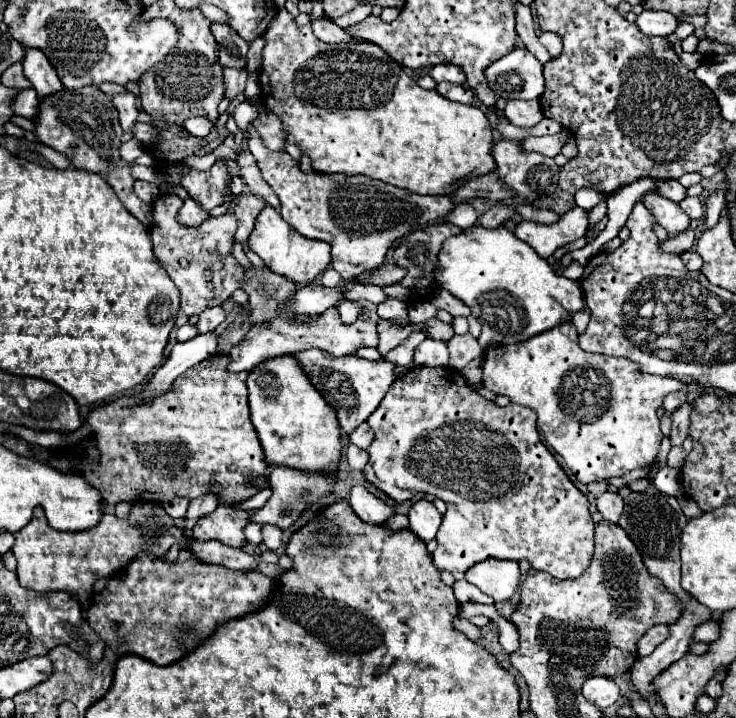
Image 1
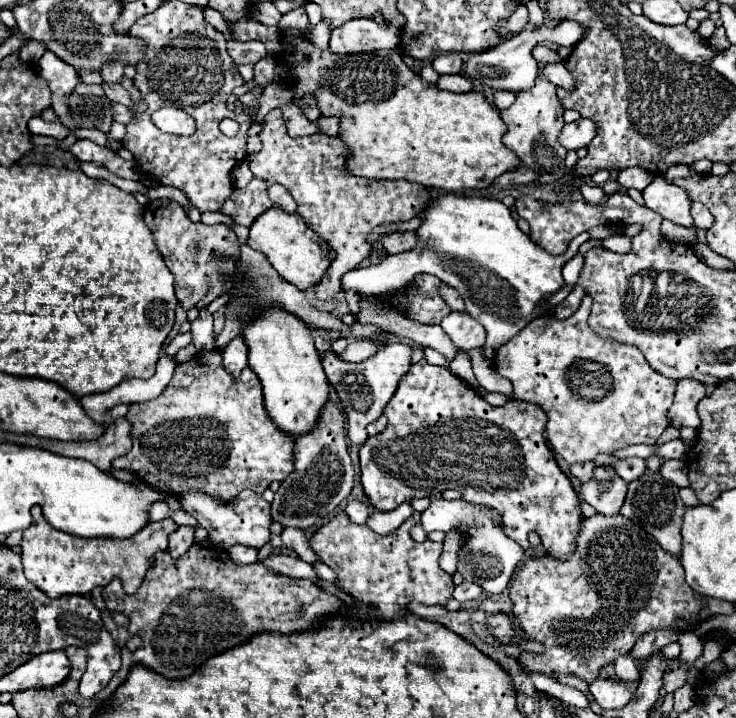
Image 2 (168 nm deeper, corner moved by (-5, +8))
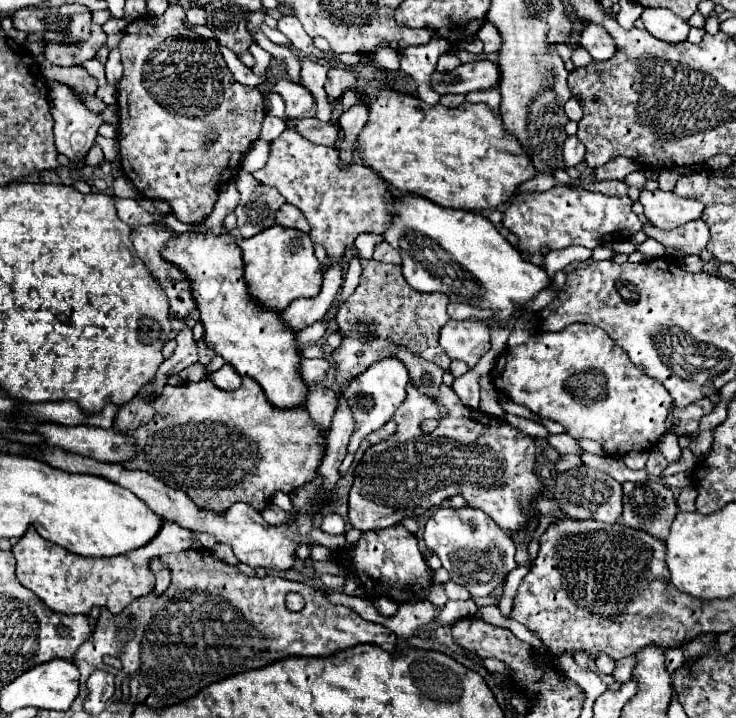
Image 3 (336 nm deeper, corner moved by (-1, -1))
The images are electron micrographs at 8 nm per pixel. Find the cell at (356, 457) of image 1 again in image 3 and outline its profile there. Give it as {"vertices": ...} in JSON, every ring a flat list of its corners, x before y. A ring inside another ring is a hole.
{"vertices":[[386,358,386,360,378,360,378,364,372,364,366,372,362,372,362,376,354,378,344,390,342,396,346,398,348,406,352,408,352,416,356,420,356,428,350,440,350,450,356,450,358,444,374,430,378,430,380,426,384,426,394,412,398,410,398,406,404,402,406,398,406,384,410,382,408,370,406,366,396,360,396,358]]}

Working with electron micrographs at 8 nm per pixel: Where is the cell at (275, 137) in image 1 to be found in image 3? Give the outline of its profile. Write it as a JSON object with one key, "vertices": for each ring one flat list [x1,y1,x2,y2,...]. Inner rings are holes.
{"vertices":[[302,118,296,122,296,130,310,142,334,146,338,138,338,128,330,122,320,122,318,118]]}

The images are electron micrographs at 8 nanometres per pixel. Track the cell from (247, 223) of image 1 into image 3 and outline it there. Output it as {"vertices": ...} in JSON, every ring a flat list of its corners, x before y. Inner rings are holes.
{"vertices":[[238,172,234,182,240,192,240,204,236,206,238,230,244,238,252,238,274,224,274,214,286,200,274,188,258,184,248,172]]}

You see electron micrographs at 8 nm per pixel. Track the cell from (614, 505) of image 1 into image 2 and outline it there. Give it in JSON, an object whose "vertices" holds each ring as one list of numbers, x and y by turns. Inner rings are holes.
{"vertices":[[596,467,592,479,588,483,582,483,578,493,598,513,616,515,624,503,626,489,628,483,620,475,606,471,606,467]]}

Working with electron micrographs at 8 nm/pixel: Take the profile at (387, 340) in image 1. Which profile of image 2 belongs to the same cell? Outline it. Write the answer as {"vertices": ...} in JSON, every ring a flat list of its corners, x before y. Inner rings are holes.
{"vertices":[[352,341,342,353,338,353,338,357,346,363,356,363,356,361,364,361,370,355,374,355,384,343,382,341]]}

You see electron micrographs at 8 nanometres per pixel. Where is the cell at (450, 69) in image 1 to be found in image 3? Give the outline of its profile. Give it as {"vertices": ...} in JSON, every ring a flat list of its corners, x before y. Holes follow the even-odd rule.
{"vertices":[[446,52,446,54,440,56,440,60,438,60,438,64,436,64,436,70,438,70,438,72,448,72,448,70,454,70,458,64,460,64,458,56,456,56,454,52]]}

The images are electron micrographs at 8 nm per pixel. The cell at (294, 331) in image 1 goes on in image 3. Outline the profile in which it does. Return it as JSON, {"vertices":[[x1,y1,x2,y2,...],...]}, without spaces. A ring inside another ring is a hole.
{"vertices":[[224,364,220,370,212,372,208,378,222,390,236,390,240,388,240,382,242,382,242,376,238,376,238,372,230,364]]}

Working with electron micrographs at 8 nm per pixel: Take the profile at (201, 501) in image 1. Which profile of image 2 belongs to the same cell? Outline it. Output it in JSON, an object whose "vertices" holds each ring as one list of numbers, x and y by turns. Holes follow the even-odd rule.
{"vertices":[[178,527,178,531,174,531,174,535,170,535,168,539,168,553,172,559,178,559,180,555,184,555,190,545,194,543,194,529,192,527]]}

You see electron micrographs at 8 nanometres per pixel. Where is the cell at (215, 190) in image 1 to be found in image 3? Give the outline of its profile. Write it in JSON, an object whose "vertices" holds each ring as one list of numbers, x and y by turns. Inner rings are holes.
{"vertices":[[170,4,168,10,162,16,144,16,144,18,138,18,138,20,134,20,134,22,130,22,126,26,124,38,122,38,120,46,118,46,120,54,122,54,122,64,124,64,124,76,122,76,122,82,118,84,118,114,120,114,118,144,120,144,120,166,122,166,122,172,134,184,134,188,146,198,166,200,170,204,170,208,172,208,172,214,180,222,194,224,194,222,202,222,212,212,212,208,214,208,214,204,218,200,220,188,238,174,242,156,246,154,250,144,260,134,260,126,262,126,262,120,266,116,266,106,264,106,264,96,256,88,244,86,244,84,234,80,234,76,230,74,230,70,228,70,228,66,226,66,224,58,222,58,218,42,200,38,194,30,184,26,184,18,186,18,186,10,180,4],[208,134,214,136,214,142,208,142]]}

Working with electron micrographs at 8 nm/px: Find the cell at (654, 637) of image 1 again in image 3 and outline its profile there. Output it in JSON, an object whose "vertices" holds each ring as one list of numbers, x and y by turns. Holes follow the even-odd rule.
{"vertices":[[628,656,628,658,622,658,616,662,616,670,614,670,614,678,618,682,626,682,632,678,632,672,634,672,634,664,636,664,636,656]]}

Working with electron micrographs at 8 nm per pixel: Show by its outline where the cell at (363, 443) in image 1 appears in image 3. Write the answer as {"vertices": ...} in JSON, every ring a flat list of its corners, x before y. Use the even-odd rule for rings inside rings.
{"vertices":[[390,420,390,422,386,422,382,428,378,428,378,430,370,432,370,436,366,436,366,440,368,440,370,444,378,444,378,442,386,440,394,430,396,430,396,424]]}

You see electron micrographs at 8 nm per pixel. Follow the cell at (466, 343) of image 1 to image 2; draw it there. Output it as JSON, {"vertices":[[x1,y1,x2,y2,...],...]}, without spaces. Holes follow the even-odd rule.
{"vertices":[[452,311,450,315,446,315,440,323,440,327,444,329,444,333,452,339,452,343,458,349,474,349,474,347,482,347,486,343,486,329,472,319,468,313,458,313]]}

